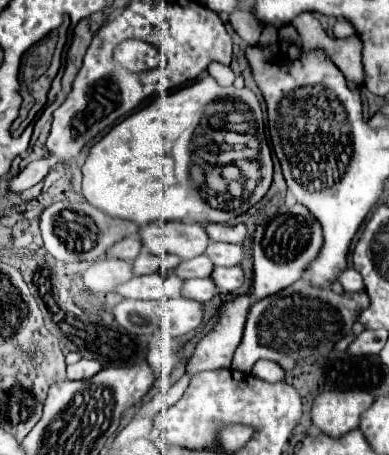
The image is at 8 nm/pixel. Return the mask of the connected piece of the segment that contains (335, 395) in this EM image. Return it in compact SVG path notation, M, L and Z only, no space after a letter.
M329 390L313 400L311 420L315 428L333 438L343 436L359 426L359 416L373 404L373 396L361 390Z

